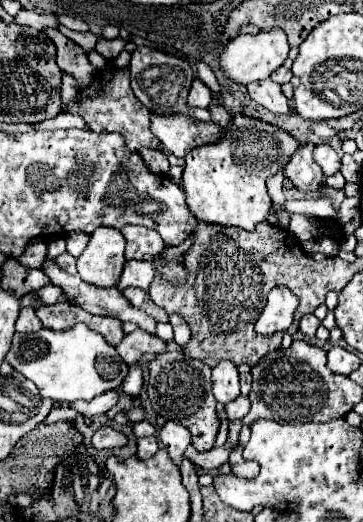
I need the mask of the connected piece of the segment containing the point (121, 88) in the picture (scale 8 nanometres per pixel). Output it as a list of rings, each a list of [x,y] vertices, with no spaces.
[[[106,70],[102,76],[96,76],[96,80],[80,92],[78,102],[70,104],[66,112],[78,114],[86,120],[86,124],[94,132],[118,132],[124,136],[128,148],[132,152],[138,152],[138,148],[154,148],[158,150],[162,144],[160,140],[150,132],[150,112],[146,106],[142,106],[132,88],[130,88],[130,74],[128,70]]]

